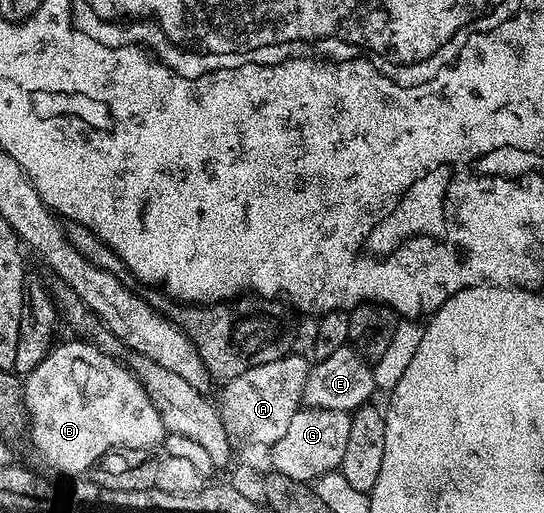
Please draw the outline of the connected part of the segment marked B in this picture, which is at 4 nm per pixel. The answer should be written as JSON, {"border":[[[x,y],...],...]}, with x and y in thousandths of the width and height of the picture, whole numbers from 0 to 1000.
{"border":[[[132,657],[125,669],[103,667],[96,674],[94,686],[68,710],[59,723],[48,725],[46,737],[40,741],[42,782],[50,799],[50,815],[53,819],[53,850],[57,848],[57,864],[64,869],[64,879],[96,910],[101,918],[110,918],[125,930],[151,928],[154,922],[165,920],[167,908],[193,883],[210,879],[213,871],[274,871],[290,873],[303,854],[303,838],[298,828],[296,813],[290,809],[289,797],[276,780],[274,766],[261,754],[259,743],[252,731],[241,723],[232,706],[217,708],[210,690],[197,690],[186,678],[175,674],[167,665],[153,657]]]}

